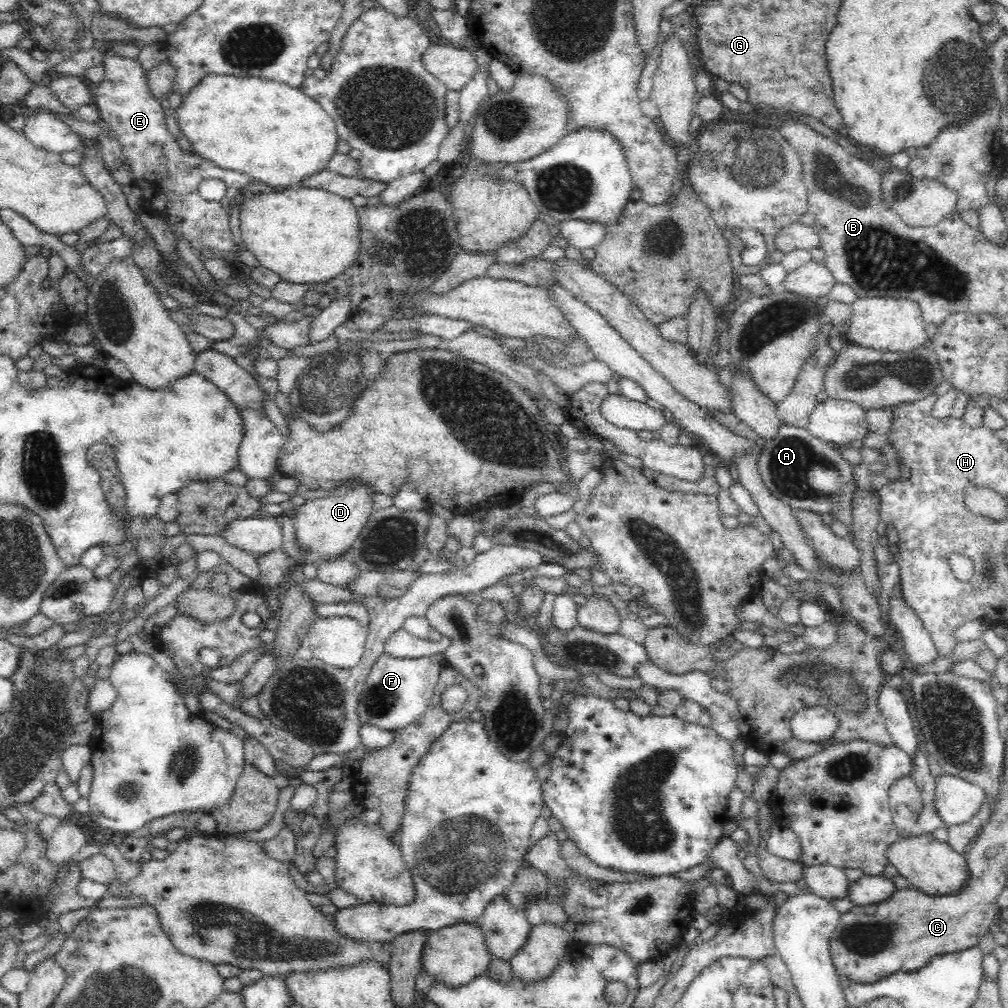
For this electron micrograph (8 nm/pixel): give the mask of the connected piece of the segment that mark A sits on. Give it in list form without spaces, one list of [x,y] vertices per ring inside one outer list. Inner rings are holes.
[[[784,424],[779,425],[777,429],[778,432],[770,440],[766,440],[757,456],[757,467],[766,488],[791,508],[811,510],[822,515],[831,512],[834,514],[832,519],[838,519],[846,525],[853,522],[852,498],[854,498],[854,492],[859,489],[852,483],[850,463],[842,458],[834,446],[810,434],[807,428]]]

